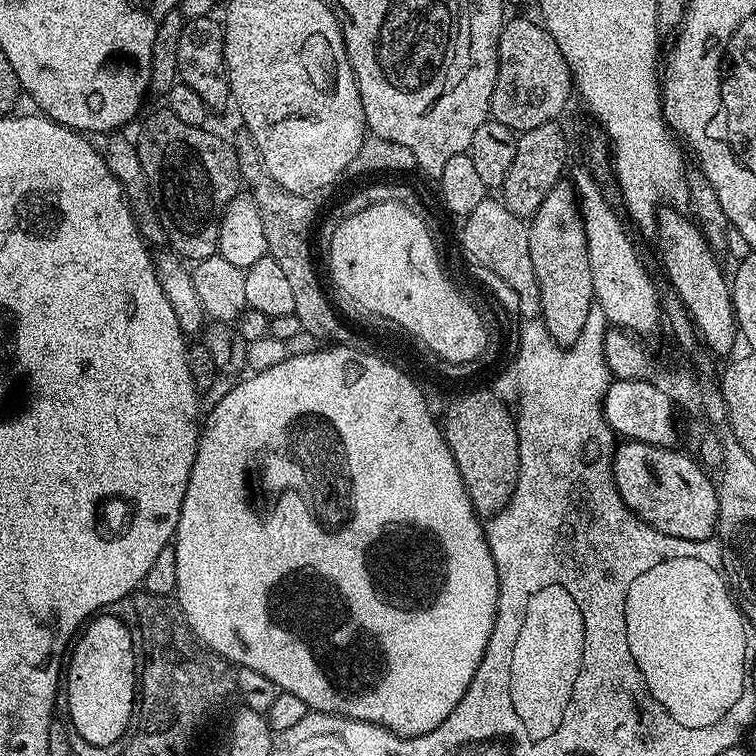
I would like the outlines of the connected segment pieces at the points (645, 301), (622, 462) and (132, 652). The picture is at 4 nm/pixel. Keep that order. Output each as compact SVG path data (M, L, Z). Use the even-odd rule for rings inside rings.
M581 166L570 177L580 202L580 217L586 230L590 274L594 278L595 303L604 311L609 325L645 338L662 328L662 296L652 285L644 264L636 254L628 232L604 197L601 185L587 167Z
M637 440L621 443L612 459L612 480L622 502L635 516L641 516L667 536L703 542L717 531L720 523L716 484L699 460L687 451L676 451L675 447L659 448Z
M100 614L83 625L66 660L67 684L71 731L96 748L119 745L137 702L138 657L130 630L118 617Z

